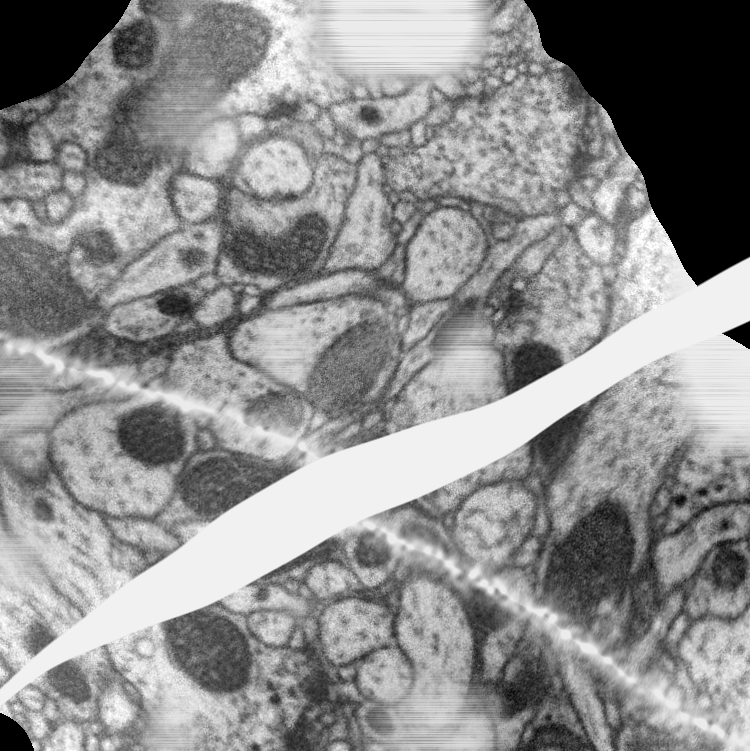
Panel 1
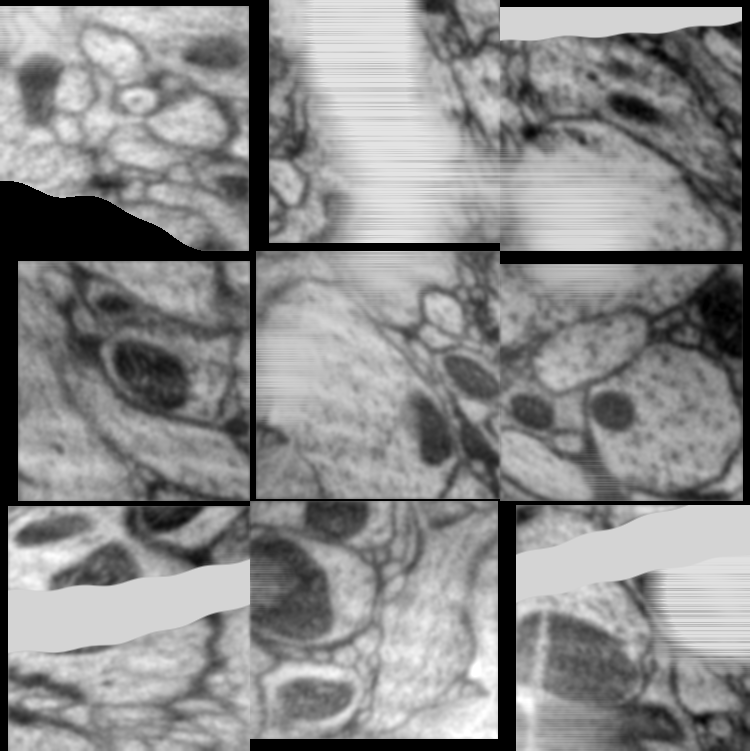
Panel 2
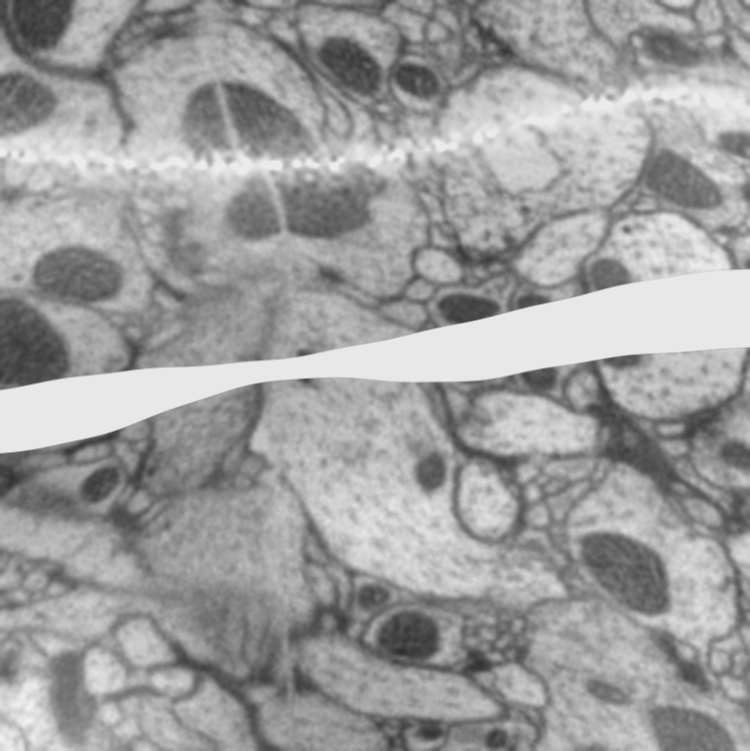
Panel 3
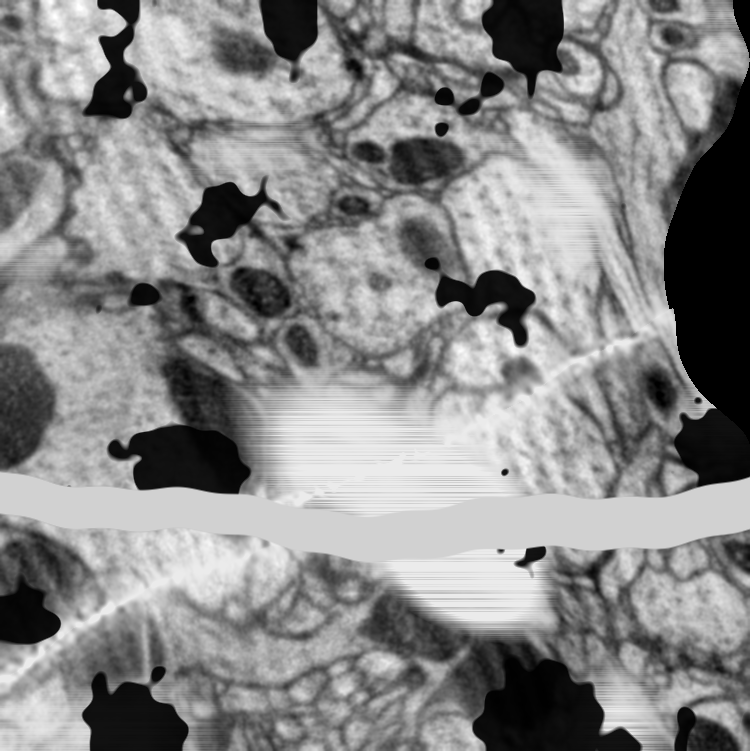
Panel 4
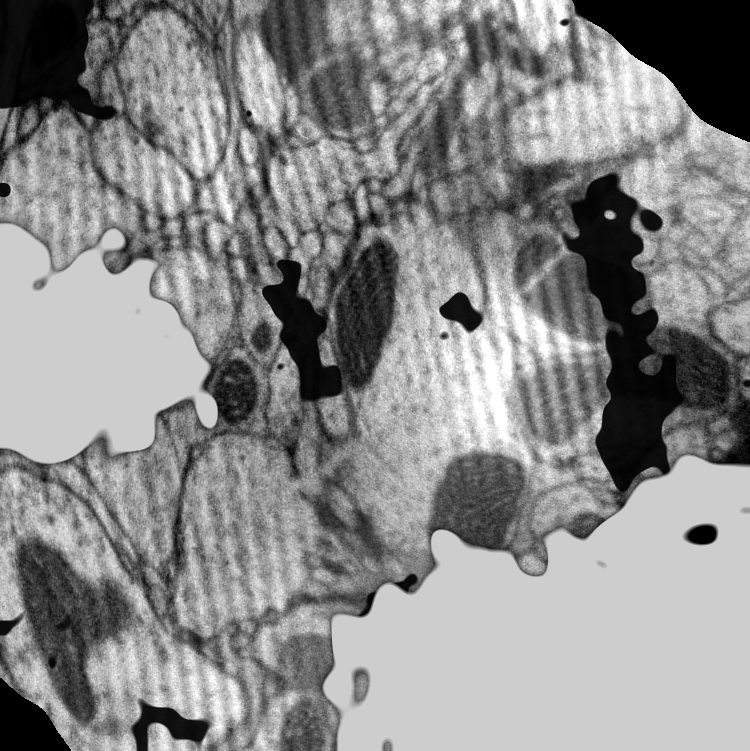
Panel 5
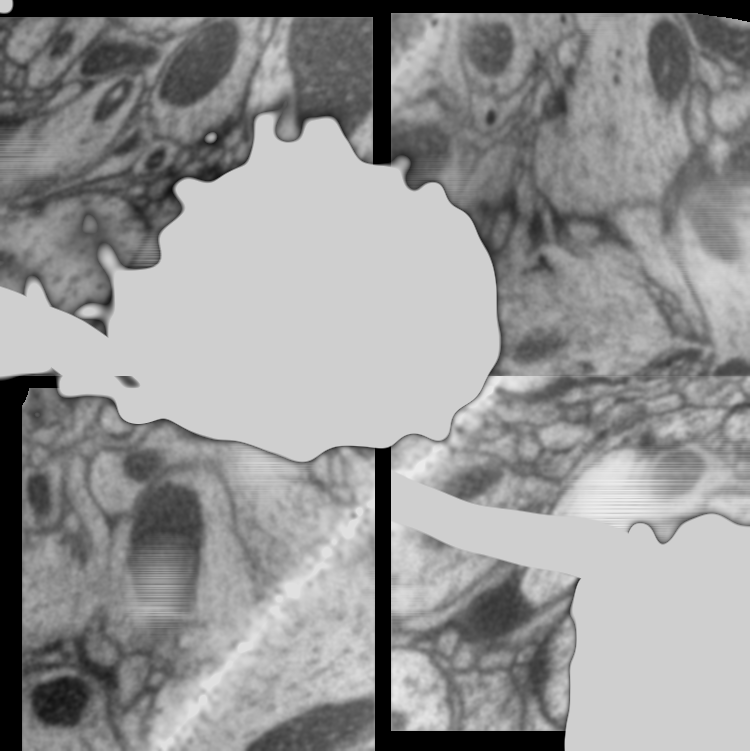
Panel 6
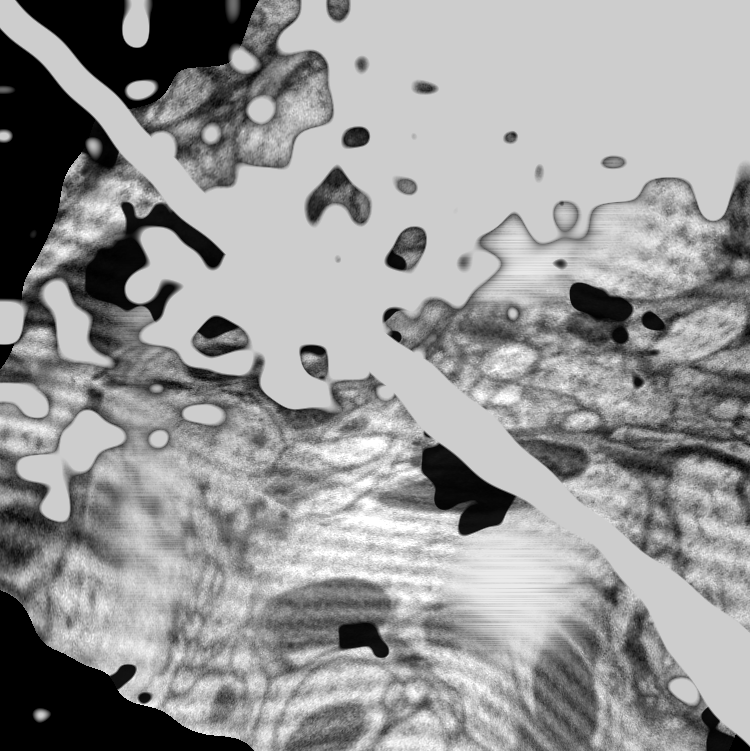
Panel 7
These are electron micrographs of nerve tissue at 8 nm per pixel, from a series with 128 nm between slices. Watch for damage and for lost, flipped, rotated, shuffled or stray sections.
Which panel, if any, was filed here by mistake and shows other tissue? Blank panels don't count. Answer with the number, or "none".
1

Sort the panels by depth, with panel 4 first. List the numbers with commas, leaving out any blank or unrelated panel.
4, 5, 7, 6, 2, 3

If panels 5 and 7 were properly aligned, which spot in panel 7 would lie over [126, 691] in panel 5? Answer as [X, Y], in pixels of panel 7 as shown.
[31, 356]

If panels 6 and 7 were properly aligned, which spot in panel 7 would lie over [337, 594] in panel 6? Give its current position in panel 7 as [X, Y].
[440, 578]

